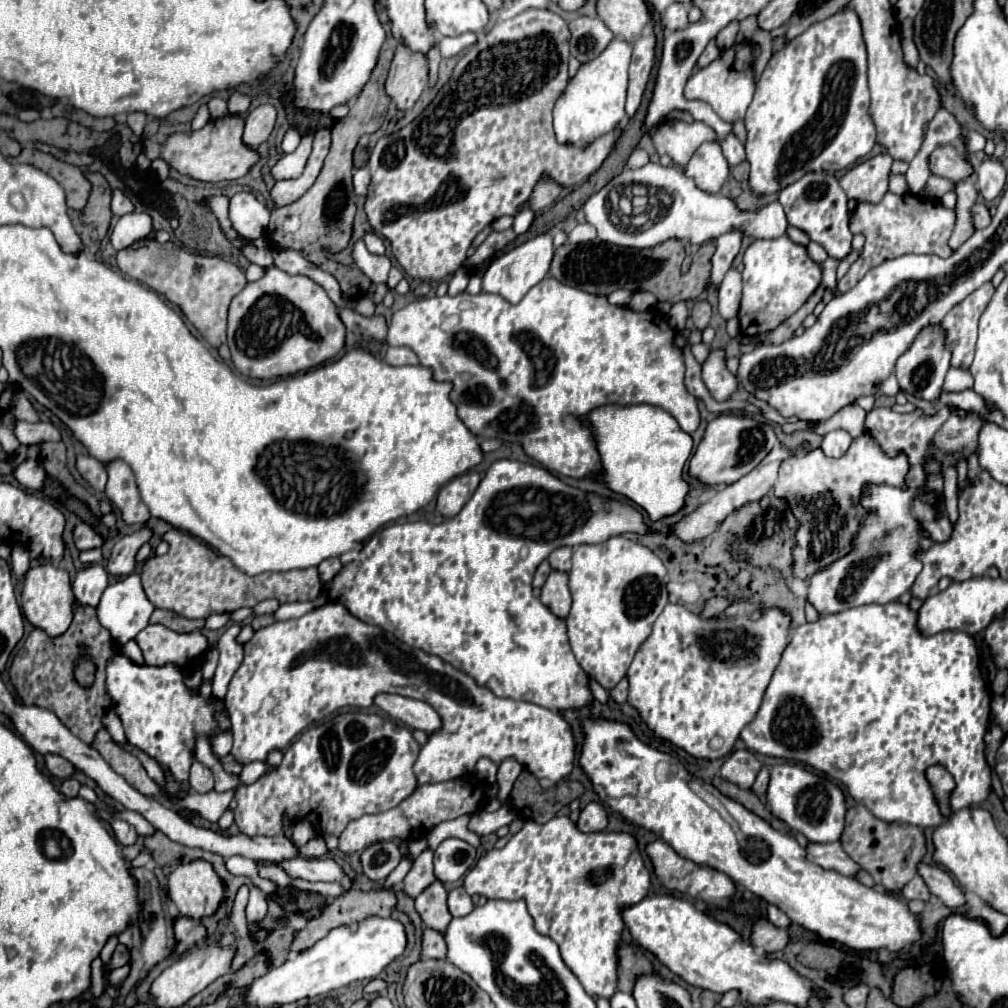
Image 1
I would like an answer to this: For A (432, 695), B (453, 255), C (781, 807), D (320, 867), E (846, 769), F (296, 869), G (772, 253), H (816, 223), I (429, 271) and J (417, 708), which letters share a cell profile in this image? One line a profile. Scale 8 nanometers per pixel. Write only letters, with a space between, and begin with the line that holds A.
A
B I
C
D F
E
G
H
J

